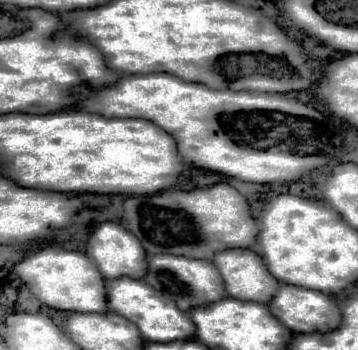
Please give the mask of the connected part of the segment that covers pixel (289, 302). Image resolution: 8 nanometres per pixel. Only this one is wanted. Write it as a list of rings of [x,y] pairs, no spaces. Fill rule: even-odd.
[[[280,285],[268,307],[292,333],[328,333],[342,321],[336,301],[296,285]]]

